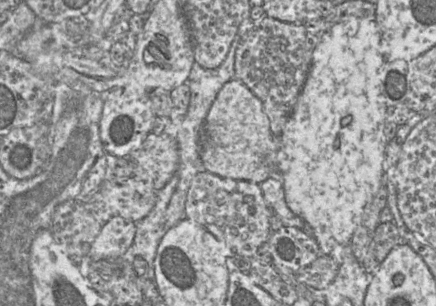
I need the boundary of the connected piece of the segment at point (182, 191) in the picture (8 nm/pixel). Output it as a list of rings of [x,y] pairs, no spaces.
[[[250,17],[245,18],[242,21],[238,32],[230,46],[228,54],[219,67],[215,69],[205,69],[201,67],[197,62],[195,62],[192,66],[189,77],[187,79],[187,85],[190,88],[189,106],[185,116],[182,118],[179,124],[177,124],[174,130],[174,137],[176,139],[179,150],[179,165],[177,169],[178,183],[166,209],[166,229],[170,229],[180,220],[185,218],[185,203],[191,181],[198,172],[204,170],[200,160],[200,139],[205,119],[220,89],[226,82],[235,78],[236,50],[242,36],[251,28],[251,26],[252,19]]]

